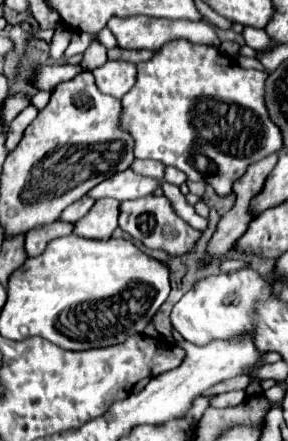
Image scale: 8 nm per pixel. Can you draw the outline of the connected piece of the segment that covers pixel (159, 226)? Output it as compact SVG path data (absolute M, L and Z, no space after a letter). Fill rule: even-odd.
M143 196L137 200L121 202L119 226L125 232L129 232L135 240L141 240L147 248L163 248L169 254L183 254L183 252L191 250L191 246L201 236L199 230L193 230L189 224L185 224L173 212L173 208L165 196Z

